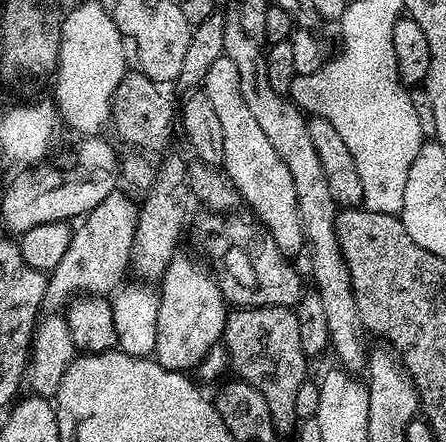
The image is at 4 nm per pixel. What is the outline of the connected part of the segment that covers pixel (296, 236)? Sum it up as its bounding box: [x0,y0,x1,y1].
[203,54,305,257]

